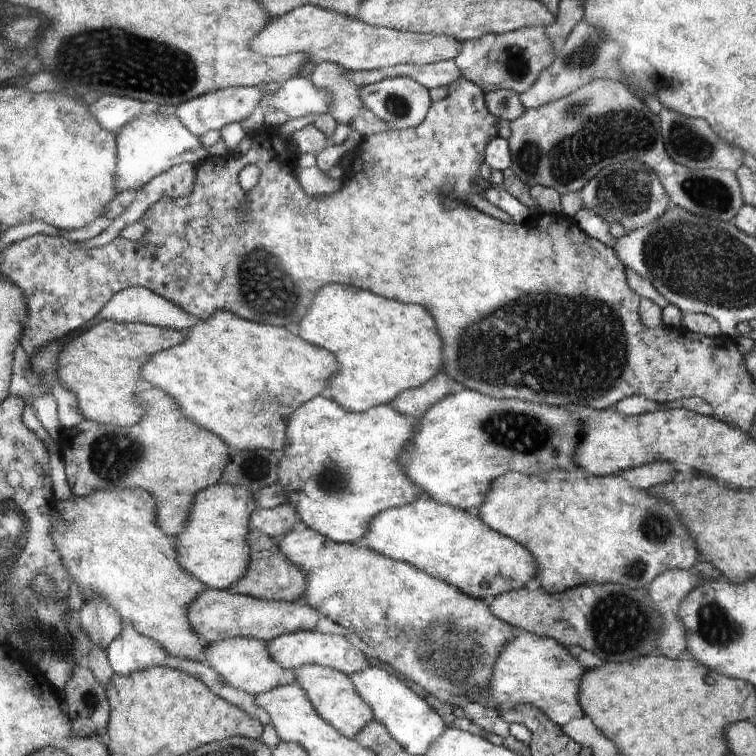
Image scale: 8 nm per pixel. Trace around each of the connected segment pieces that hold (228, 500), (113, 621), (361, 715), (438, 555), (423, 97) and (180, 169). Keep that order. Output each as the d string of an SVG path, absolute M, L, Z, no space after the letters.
M221 481L201 491L197 495L195 506L191 511L187 529L176 537L177 553L179 554L177 561L181 567L200 579L208 589L228 589L232 585L236 585L244 578L249 568L249 557L251 556L248 542L249 518L252 518L252 514L257 508L253 493L246 487L234 486Z
M90 597L84 601L77 617L93 646L106 649L122 630L123 620L118 611L102 597Z
M302 665L295 670L297 682L306 692L313 706L325 721L340 730L348 738L358 734L375 718L371 706L357 693L349 675L322 665Z
M418 496L410 505L377 515L361 543L387 557L409 562L481 599L492 600L499 594L520 590L537 578L537 560L522 543L489 527L476 512L428 496Z
M392 77L376 83L376 108L370 110L381 121L384 121L389 130L415 129L425 120L432 104L430 90L410 77Z
M180 163L155 176L143 186L142 190L136 194L134 201L112 221L105 231L90 240L77 242L78 246L88 250L103 247L118 237L126 225L139 222L148 208L160 199L166 197L179 199L190 195L197 177L195 168L196 166L192 163Z

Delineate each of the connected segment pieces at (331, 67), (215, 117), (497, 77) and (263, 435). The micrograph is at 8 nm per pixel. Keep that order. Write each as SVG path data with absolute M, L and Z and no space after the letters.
M330 61L317 62L309 77L321 89L327 90L333 98L329 111L337 123L350 123L365 108L361 99L361 88L351 79L343 66Z
M263 86L260 87L228 87L216 89L211 93L201 94L190 101L177 105L177 119L198 139L209 130L220 130L228 123L243 123L255 111L263 96Z
M524 27L502 34L486 33L480 38L467 40L454 62L462 77L476 83L485 92L510 89L522 95L544 70L552 66L557 51L545 27Z
M217 311L209 319L196 323L191 329L186 331L186 334L187 340L182 345L156 353L147 362L143 369L143 385L160 387L163 391L166 391L179 404L179 407L189 419L192 419L197 425L220 435L228 442L233 452L264 449L280 454L278 450L282 450L287 444L290 414L308 401L311 401L314 397L318 397L320 394L325 395L326 388L339 374L339 369L341 368L339 360L335 354L332 354L332 351L326 350L324 347L318 348L318 346L312 346L306 340L302 340L300 336L288 332L286 328L278 328L278 326L249 321L228 311Z

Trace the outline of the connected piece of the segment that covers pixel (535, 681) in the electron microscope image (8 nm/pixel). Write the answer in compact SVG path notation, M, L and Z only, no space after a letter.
M516 628L514 636L497 659L496 666L492 667L493 678L485 691L484 712L488 716L501 716L499 708L502 705L515 707L524 703L538 707L561 727L586 716L580 704L580 694L581 681L588 668L556 639Z

